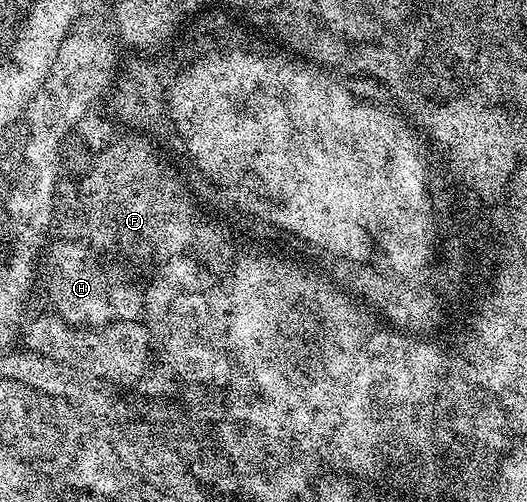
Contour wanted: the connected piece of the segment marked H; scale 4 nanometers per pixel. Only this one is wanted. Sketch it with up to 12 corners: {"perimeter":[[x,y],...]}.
{"perimeter":[[78,239],[50,244],[51,299],[74,327],[116,313],[100,256]]}

